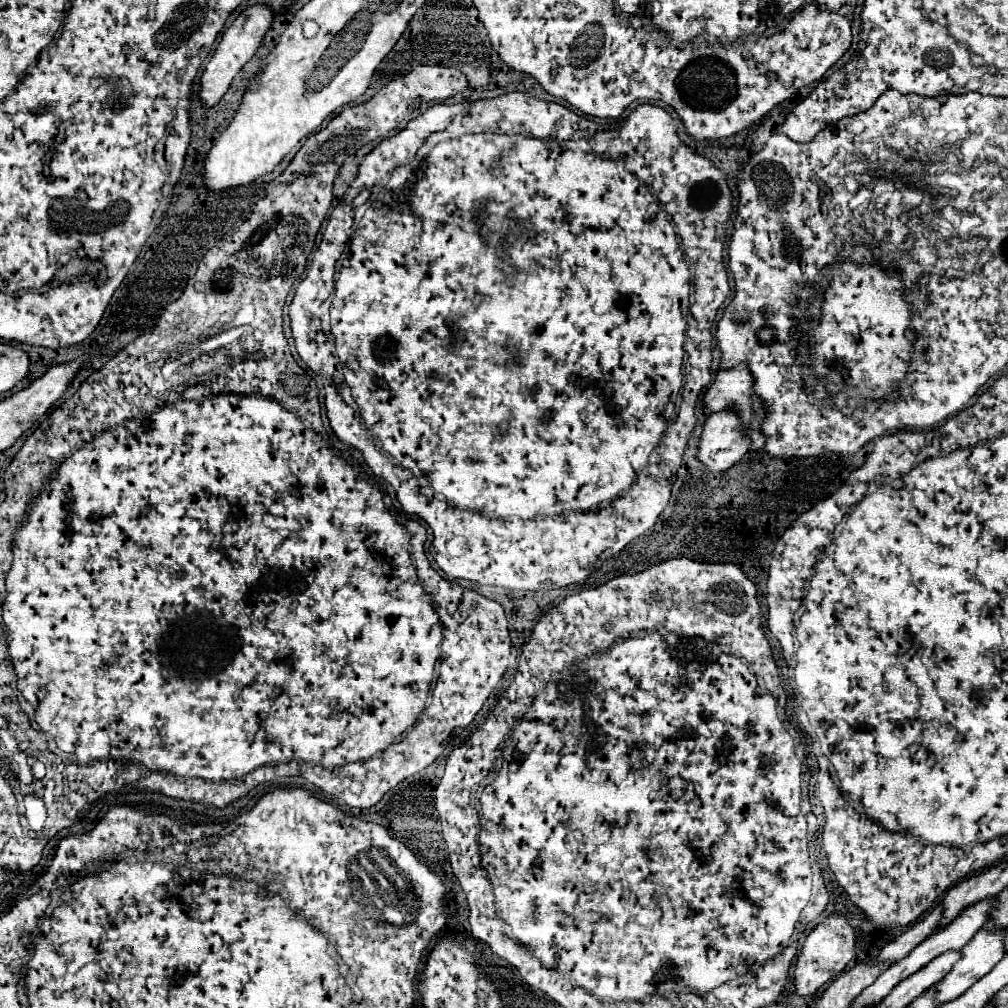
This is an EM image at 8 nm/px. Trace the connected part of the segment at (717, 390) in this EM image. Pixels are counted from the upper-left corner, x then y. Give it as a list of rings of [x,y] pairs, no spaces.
[[[747,363],[735,365],[731,369],[719,369],[717,375],[715,375],[715,381],[711,383],[711,387],[705,393],[705,407],[709,411],[721,411],[721,409],[727,409],[727,407],[735,409],[745,423],[745,431],[753,439],[751,449],[763,449],[765,447],[765,435],[761,433],[761,425],[767,417],[767,411],[765,411],[765,405],[761,403],[761,397],[755,395],[753,387],[755,387],[755,381],[753,381],[753,375],[751,375]]]

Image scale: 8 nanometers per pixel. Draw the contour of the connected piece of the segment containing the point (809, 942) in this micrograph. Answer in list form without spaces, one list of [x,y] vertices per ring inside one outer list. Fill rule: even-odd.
[[[831,913],[825,917],[819,925],[813,927],[813,931],[807,935],[801,957],[797,959],[795,967],[795,991],[799,995],[813,995],[819,987],[833,981],[853,959],[857,957],[857,933],[851,927],[849,917],[843,913]]]

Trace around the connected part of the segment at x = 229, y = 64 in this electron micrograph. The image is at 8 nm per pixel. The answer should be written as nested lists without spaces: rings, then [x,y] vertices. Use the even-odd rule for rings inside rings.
[[[251,5],[245,11],[241,11],[239,17],[233,21],[233,25],[225,31],[225,35],[221,37],[221,43],[219,43],[215,55],[207,63],[205,73],[201,77],[201,99],[203,99],[203,103],[207,107],[213,107],[227,93],[233,77],[241,71],[241,67],[261,47],[261,41],[263,41],[265,33],[269,31],[271,23],[273,23],[273,9],[269,5]]]

